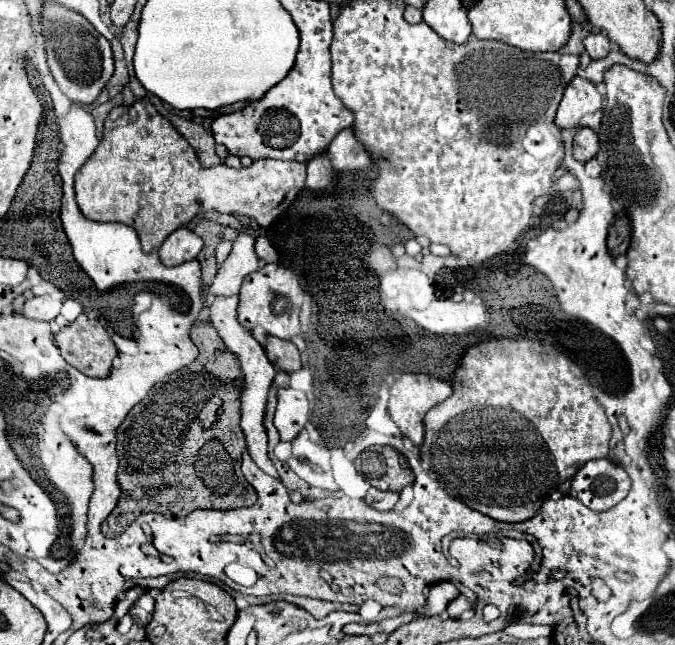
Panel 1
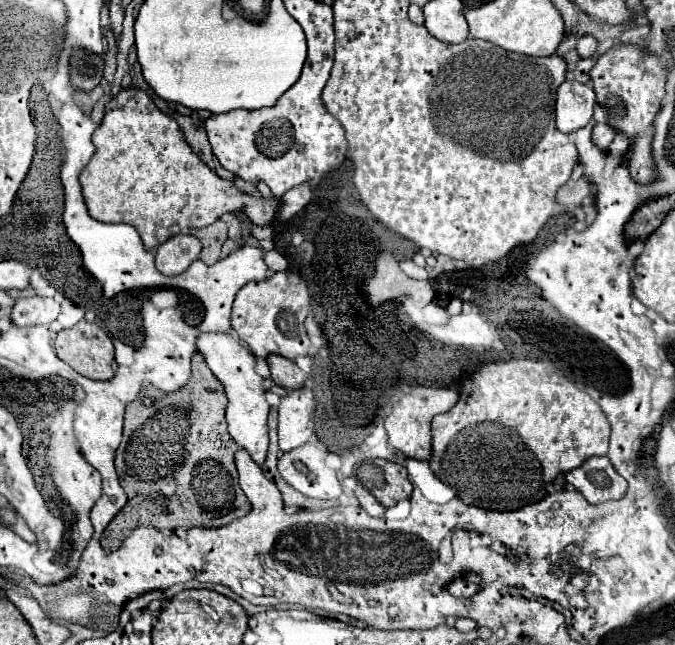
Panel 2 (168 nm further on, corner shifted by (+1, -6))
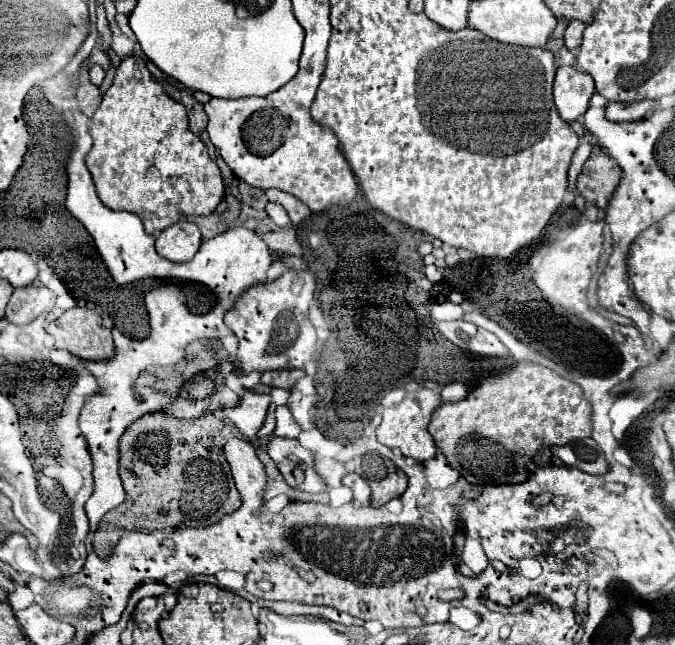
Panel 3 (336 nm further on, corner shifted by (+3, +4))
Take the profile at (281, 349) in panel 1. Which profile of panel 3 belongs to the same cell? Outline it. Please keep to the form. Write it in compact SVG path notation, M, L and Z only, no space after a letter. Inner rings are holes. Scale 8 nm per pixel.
M289 368L289 370L267 370L261 376L261 382L273 388L285 388L291 390L295 386L297 380L301 380L305 376L305 370L297 370L297 368Z

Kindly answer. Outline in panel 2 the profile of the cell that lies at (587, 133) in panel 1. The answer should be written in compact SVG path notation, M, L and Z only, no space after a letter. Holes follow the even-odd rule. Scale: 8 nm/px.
M601 122L593 128L593 142L605 150L613 142L615 134L617 134L615 128L611 128L607 122Z

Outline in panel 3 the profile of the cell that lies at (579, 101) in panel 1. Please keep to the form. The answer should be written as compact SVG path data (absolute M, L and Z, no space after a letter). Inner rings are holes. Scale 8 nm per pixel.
M559 66L553 84L553 98L559 116L565 122L581 118L595 92L593 78L587 72L579 72L573 66Z

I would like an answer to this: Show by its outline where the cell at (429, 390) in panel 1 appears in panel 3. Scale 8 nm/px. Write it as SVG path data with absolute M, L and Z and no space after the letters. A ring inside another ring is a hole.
M423 386L423 388L417 388L417 390L407 392L405 398L399 402L399 406L385 408L383 422L377 428L377 440L381 444L389 446L389 448L401 448L403 456L411 456L417 462L423 462L423 460L433 458L435 452L437 452L437 448L435 448L435 442L433 442L433 438L431 438L431 434L427 430L427 424L429 424L429 418L433 414L433 410L437 410L441 406L439 392L441 390Z

